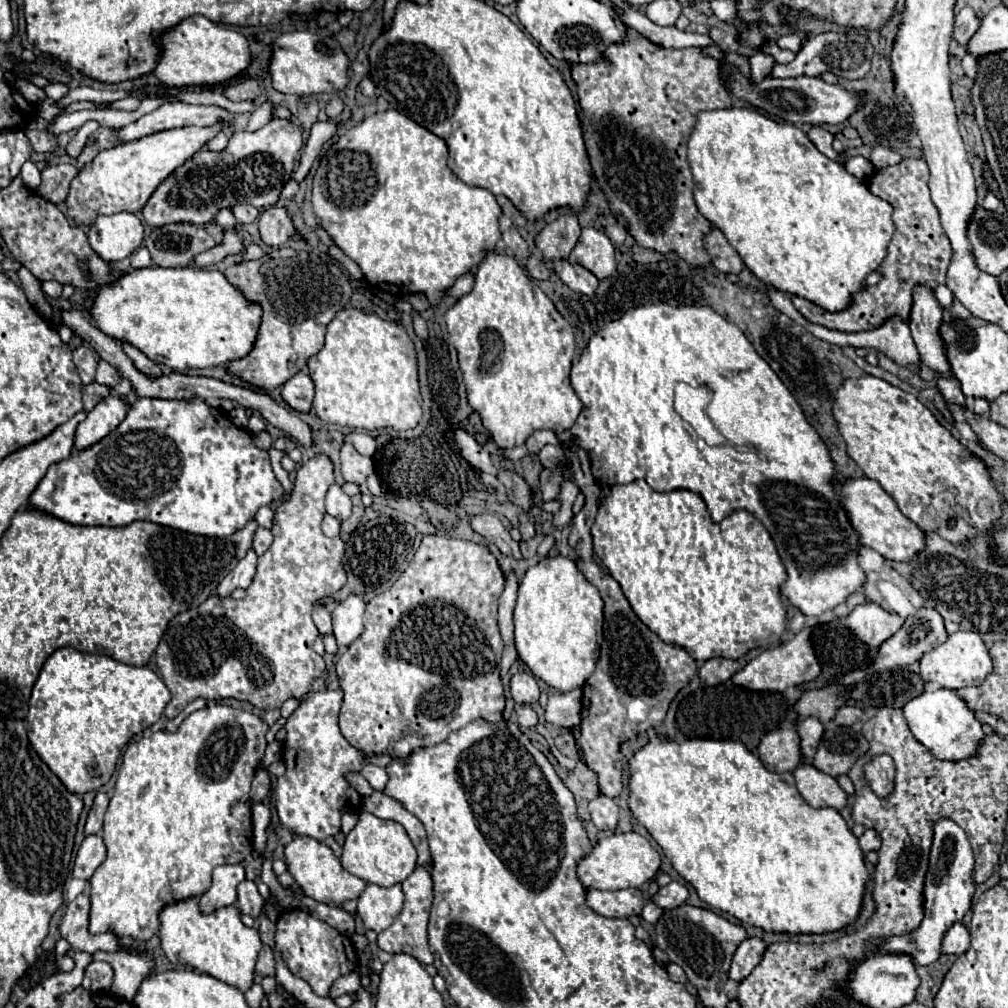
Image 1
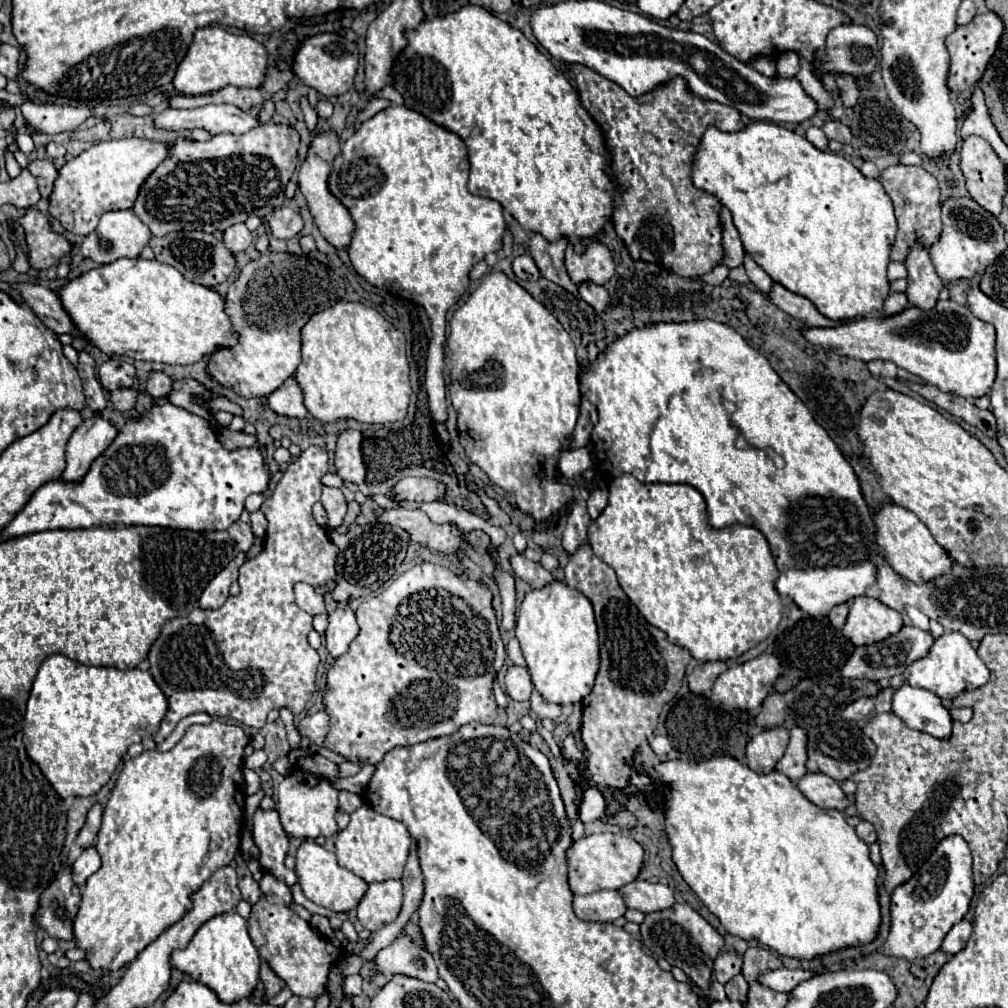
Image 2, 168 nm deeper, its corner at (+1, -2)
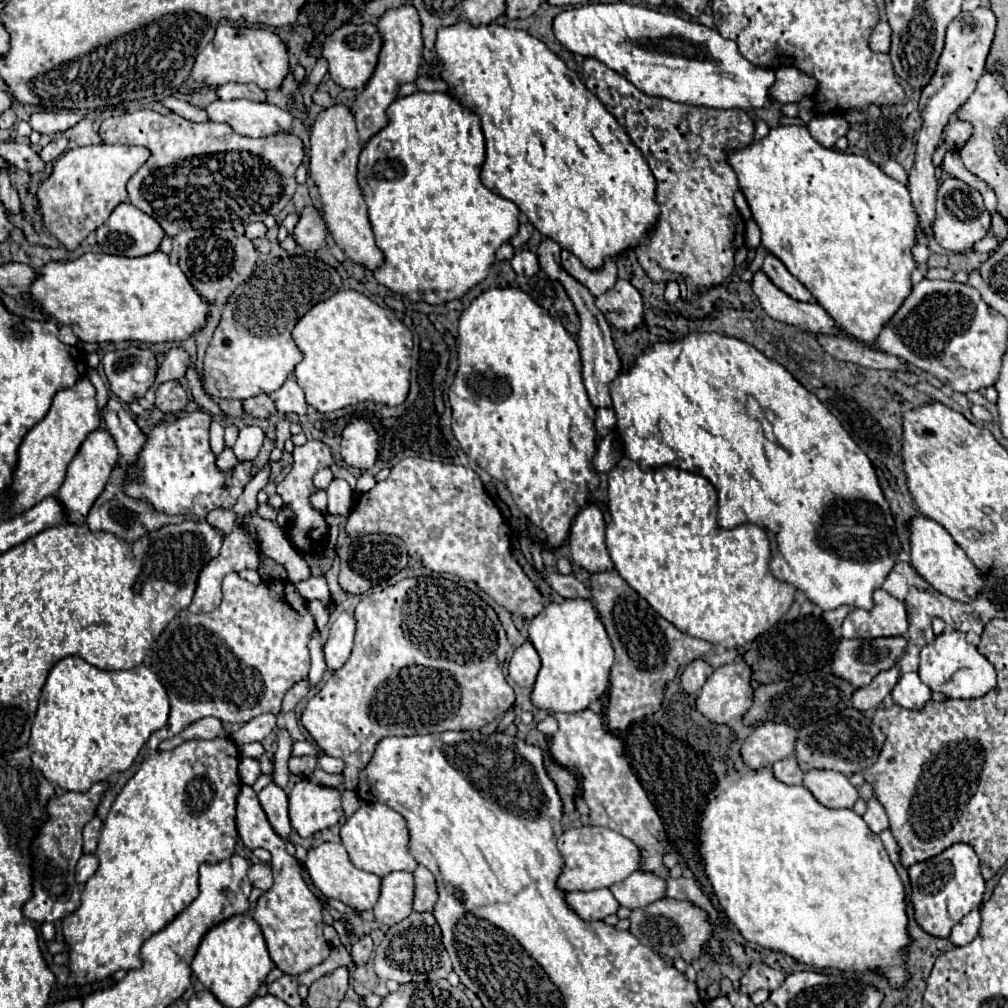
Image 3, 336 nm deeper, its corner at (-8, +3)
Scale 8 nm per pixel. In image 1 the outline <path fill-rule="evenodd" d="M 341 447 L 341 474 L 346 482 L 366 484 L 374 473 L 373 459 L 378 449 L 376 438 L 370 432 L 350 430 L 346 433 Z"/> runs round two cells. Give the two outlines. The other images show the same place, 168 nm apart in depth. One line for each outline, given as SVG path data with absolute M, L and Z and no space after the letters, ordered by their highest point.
M350 430L346 433L344 443L349 442L362 456L372 458L378 449L376 438L370 432L362 432L357 430Z
M343 443L340 453L341 474L346 482L366 484L366 480L374 473L373 459L362 456L360 452L349 444Z

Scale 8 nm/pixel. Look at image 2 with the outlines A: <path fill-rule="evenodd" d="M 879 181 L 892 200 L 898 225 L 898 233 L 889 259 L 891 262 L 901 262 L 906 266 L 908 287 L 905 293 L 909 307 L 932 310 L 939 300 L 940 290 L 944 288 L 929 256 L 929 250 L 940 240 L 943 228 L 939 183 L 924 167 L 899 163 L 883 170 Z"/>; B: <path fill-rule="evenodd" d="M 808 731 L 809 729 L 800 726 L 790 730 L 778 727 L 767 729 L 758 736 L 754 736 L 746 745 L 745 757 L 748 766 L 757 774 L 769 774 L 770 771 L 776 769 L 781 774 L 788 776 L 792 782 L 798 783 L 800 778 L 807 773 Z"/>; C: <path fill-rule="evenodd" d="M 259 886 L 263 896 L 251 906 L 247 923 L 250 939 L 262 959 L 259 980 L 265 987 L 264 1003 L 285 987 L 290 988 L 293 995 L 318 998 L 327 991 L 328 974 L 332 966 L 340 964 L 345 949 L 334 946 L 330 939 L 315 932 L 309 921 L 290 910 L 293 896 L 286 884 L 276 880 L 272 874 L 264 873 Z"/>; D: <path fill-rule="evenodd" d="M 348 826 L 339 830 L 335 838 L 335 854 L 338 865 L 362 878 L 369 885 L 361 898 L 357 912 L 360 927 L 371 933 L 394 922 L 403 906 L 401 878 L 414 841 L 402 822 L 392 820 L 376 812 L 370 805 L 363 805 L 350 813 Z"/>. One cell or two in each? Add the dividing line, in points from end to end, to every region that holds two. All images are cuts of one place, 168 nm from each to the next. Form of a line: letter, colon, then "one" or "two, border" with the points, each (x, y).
A: two, border (928, 250), (919, 243), (916, 244), (909, 251), (905, 258), (905, 263)
B: two, border (789, 730), (786, 748), (776, 762), (776, 768)
C: two, border (262, 960), (267, 963), (286, 986)
D: two, border (400, 879), (386, 879), (384, 881), (372, 882), (369, 885)

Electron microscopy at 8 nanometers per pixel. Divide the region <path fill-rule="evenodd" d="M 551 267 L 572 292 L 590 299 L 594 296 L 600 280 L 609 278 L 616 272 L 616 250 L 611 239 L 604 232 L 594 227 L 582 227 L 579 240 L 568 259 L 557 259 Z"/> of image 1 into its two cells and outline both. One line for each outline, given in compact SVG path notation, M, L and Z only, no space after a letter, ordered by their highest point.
M582 227L579 240L568 256L570 264L579 264L599 280L616 272L616 250L611 239L594 227Z
M557 259L551 267L552 271L559 275L559 279L577 296L587 299L594 296L600 280L589 270L579 264L570 264L568 259Z

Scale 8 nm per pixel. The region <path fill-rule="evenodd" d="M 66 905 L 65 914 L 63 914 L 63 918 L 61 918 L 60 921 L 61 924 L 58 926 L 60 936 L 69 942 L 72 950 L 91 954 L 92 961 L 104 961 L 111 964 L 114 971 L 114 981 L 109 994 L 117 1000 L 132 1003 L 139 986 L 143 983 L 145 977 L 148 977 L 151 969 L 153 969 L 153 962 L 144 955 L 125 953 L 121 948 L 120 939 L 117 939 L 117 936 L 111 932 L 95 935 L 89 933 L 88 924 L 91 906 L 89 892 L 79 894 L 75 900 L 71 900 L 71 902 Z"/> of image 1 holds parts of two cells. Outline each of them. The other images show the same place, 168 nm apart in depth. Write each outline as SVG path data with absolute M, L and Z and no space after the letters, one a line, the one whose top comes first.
M89 892L81 893L66 904L67 908L58 926L60 936L67 940L74 951L93 954L97 951L117 952L121 945L117 936L111 932L90 934L88 930L90 913Z
M123 949L117 952L97 951L91 954L92 961L104 961L111 964L114 971L114 981L110 995L117 1000L132 1003L139 986L153 969L153 962L144 955L125 953Z

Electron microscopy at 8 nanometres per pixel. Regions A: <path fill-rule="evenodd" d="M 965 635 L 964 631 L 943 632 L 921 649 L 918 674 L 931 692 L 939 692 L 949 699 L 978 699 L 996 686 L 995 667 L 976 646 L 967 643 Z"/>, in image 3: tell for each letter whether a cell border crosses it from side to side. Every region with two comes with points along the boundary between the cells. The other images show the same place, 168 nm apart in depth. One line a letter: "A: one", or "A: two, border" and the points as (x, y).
A: one

